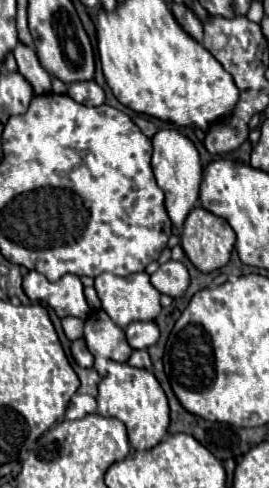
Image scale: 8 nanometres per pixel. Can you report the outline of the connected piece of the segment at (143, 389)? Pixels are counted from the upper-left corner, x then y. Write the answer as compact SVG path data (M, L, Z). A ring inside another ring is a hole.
M109 362L109 374L99 382L97 412L101 416L113 416L127 426L129 444L135 450L149 450L157 446L167 434L169 404L157 378L143 368L133 368L121 362Z

